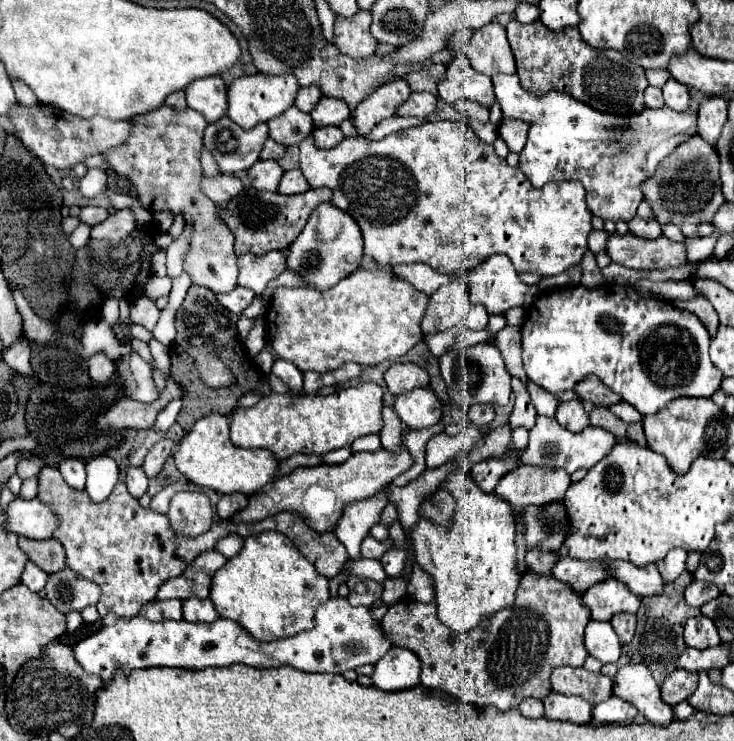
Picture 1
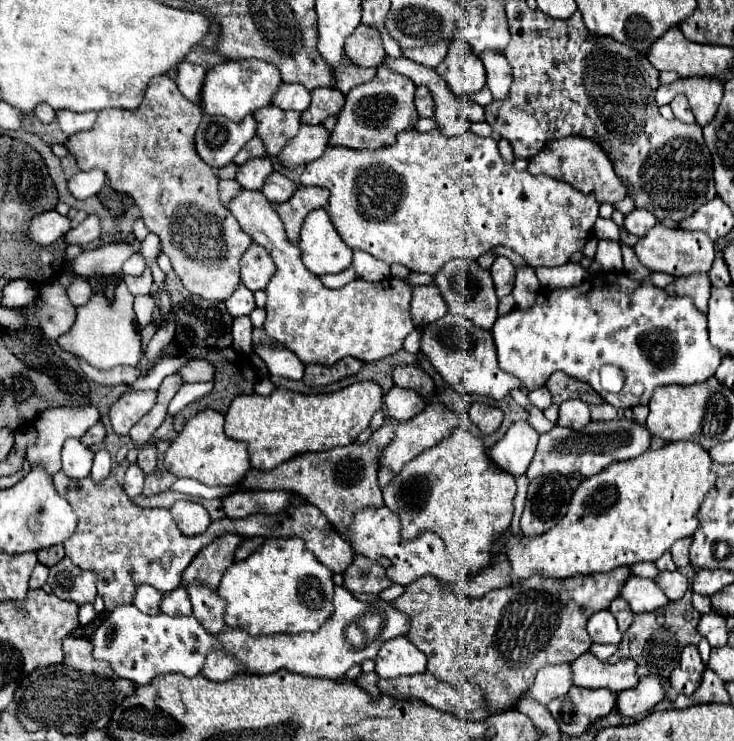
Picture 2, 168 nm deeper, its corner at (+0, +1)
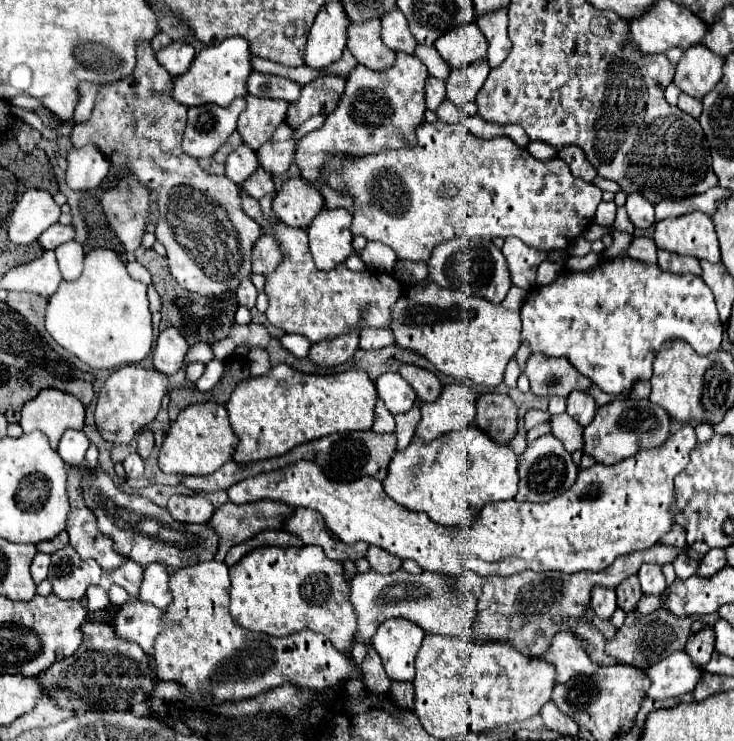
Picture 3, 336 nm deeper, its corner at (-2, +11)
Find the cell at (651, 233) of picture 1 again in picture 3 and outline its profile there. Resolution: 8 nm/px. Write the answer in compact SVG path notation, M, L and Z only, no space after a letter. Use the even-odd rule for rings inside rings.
M631 193L627 195L627 213L629 213L629 219L635 227L639 229L647 229L653 225L655 221L655 215L653 215L653 205L649 201L645 201L645 197L641 197L639 193Z

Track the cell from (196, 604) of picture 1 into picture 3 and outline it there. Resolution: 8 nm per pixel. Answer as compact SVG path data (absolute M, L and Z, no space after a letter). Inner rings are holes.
M163 565L145 567L137 597L141 603L151 603L159 609L169 605L169 573Z

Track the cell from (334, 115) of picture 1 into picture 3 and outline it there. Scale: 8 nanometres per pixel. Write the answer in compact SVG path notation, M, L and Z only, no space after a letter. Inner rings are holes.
M323 75L301 87L297 101L289 105L285 123L291 129L297 129L313 115L329 115L337 107L341 93L345 91L345 77Z

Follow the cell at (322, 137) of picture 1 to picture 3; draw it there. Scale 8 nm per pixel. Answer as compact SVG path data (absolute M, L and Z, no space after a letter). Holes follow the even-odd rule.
M281 123L275 129L273 137L257 149L259 167L263 167L273 177L283 175L295 157L297 141L293 135L295 135L295 131L291 127L287 127L285 123Z

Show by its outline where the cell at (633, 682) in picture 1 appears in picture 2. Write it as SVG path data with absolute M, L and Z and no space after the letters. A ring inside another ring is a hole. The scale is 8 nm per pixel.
M585 653L575 663L571 663L571 667L575 671L575 685L587 689L609 689L611 693L619 693L623 689L635 687L641 679L633 659L623 659L611 665L597 661L591 653Z

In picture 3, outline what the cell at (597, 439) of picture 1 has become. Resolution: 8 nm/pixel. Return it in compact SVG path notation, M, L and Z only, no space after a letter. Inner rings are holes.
M617 399L599 407L597 417L591 421L591 425L585 427L583 451L587 455L593 455L595 461L603 465L615 465L635 455L639 449L655 449L663 445L671 435L669 429L671 429L671 417L663 407L653 405L649 399L641 401Z

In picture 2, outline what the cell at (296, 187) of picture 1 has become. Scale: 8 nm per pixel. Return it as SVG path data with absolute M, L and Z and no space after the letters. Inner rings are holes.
M271 173L267 177L267 183L261 187L261 193L271 203L283 203L285 199L291 199L297 189L299 189L299 185L293 183L287 175L283 175L283 173Z

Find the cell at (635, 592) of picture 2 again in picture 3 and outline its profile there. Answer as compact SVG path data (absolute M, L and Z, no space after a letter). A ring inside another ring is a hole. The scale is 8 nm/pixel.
M641 565L639 581L645 595L661 595L665 591L665 575L659 565Z

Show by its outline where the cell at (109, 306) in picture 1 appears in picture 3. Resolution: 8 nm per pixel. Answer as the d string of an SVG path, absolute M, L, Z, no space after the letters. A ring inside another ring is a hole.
M67 241L67 243L59 245L55 249L55 253L57 253L57 263L59 263L63 279L75 279L75 277L81 275L83 257L85 257L81 243Z

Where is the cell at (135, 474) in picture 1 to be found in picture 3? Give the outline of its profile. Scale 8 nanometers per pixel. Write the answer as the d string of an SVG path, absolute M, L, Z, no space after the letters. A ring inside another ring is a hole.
M131 453L125 461L123 461L123 467L127 471L127 477L141 477L143 475L143 459L137 455L137 453Z

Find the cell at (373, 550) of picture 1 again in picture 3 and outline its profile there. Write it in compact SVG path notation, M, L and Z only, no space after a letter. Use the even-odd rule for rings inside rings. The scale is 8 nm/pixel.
M475 425L445 433L429 443L415 437L405 451L397 451L383 485L389 497L411 511L423 511L441 525L467 525L491 501L517 495L517 455L509 445L489 441Z

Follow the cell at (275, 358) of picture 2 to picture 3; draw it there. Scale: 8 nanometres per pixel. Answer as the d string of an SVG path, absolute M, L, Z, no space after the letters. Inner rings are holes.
M283 335L283 337L281 337L281 343L283 343L283 347L285 347L287 351L291 351L295 357L307 357L309 347L311 347L311 343L309 343L305 337L301 337L301 335Z

